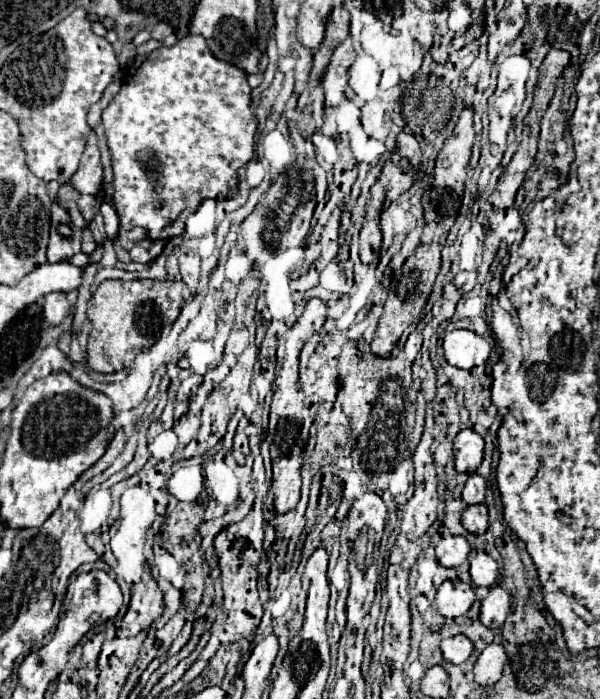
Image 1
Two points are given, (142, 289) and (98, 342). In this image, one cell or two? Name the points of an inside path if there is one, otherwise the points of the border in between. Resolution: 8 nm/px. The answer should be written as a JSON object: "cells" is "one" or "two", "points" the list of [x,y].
{"cells":"one","points":[[122,311]]}

